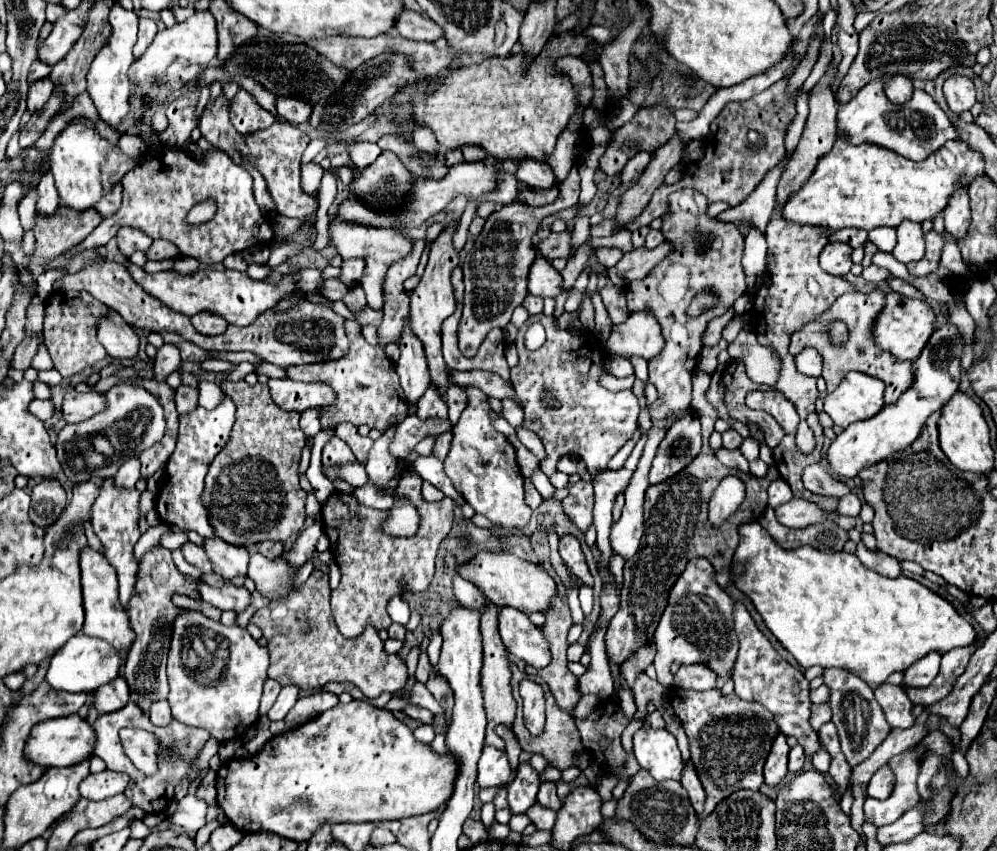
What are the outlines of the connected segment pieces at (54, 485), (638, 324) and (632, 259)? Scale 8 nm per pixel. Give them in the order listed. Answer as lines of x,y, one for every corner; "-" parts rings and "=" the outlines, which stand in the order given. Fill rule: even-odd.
41,480
31,492
31,520
41,528
51,526
67,506
65,496
67,494
57,480
=
635,312
623,324
613,326
605,346
613,356
641,356
651,360
663,350
665,340
661,326
651,312
=
663,242
657,248
635,248
631,252
625,252
623,258
617,262
617,266
609,268
607,276
612,284
624,288
637,278
643,278
645,274
649,274
653,270
653,266
657,266
663,258
667,258
671,252
675,250
675,246
671,242

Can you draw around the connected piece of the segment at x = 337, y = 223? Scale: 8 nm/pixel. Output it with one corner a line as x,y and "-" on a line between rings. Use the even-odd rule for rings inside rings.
333,220
331,228
329,228
329,238
331,242
339,248
339,254
343,258
365,258
367,262
367,270
363,274
363,282
361,288
365,290
367,296
367,304
373,310
383,310
385,304
385,294
383,294
383,282
385,282
385,274
387,268
405,258
411,250
411,238
401,236
397,230
383,230
383,228
371,228
371,226
357,226
357,224
349,224
343,220

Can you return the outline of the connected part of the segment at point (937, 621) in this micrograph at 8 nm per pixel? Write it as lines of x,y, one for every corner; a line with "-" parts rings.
749,522
749,524
741,524
739,528
739,546
733,554
733,562
739,562
743,566
743,572
741,574
735,574
733,576
733,584
753,602
753,606
757,608
757,612
761,614
765,626
773,632
773,636
783,644
783,648
793,654
793,658
799,662
801,668
811,668
811,666
821,666
821,668
843,668
851,674
855,674
857,678
865,680
867,684
883,684
889,674
897,672
897,670
905,670
909,668
913,662
917,662
919,658
923,658
925,654
929,654
931,650
937,650
941,654
957,648
957,646
969,646
973,644
975,640
975,628
963,618
959,616
959,612
945,600
941,598
939,594
935,594
933,590
929,590
927,586
919,584
917,580
911,580
907,576
897,576
897,578
887,578
887,576
881,576
881,574
875,574
873,570
865,568
859,558
855,554
847,554
847,552
823,552
823,550
817,550
817,548
811,548
811,546
801,546
801,548
795,548
795,550
785,550
781,548
769,534
767,530
763,530
761,524
757,522

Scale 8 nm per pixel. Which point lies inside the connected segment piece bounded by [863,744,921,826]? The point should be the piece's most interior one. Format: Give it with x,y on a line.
905,766

